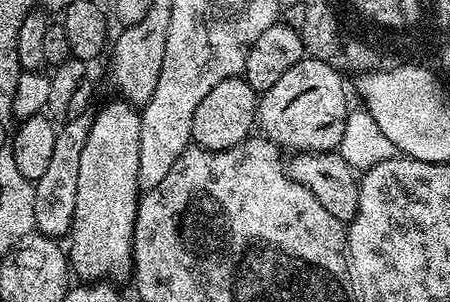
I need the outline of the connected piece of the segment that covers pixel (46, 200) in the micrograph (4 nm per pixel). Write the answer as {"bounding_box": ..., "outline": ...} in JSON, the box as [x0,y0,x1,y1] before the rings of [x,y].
{"bounding_box":[35,115,91,238],"outline":[[[88,115],[74,120],[64,121],[57,128],[55,151],[51,154],[51,163],[47,165],[43,178],[35,181],[35,229],[42,236],[54,238],[68,237],[73,230],[75,218],[75,194],[79,194],[79,158],[83,154],[83,146],[87,146],[87,134],[91,123]]]}

